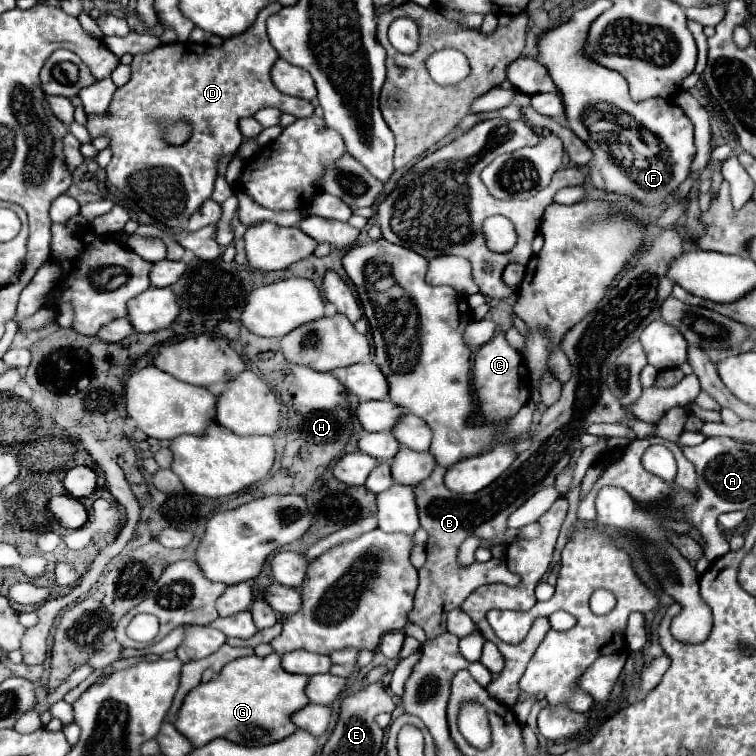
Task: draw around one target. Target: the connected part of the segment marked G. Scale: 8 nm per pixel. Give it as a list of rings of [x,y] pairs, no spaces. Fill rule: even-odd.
[[[276,652],[266,658],[238,658],[230,662],[218,678],[188,692],[174,726],[196,748],[216,738],[226,738],[242,746],[274,744],[298,730],[292,722],[292,714],[310,702],[304,692],[306,684],[308,676],[286,672],[280,664],[280,654]]]

